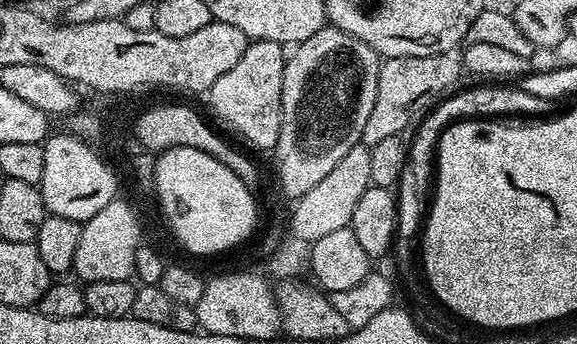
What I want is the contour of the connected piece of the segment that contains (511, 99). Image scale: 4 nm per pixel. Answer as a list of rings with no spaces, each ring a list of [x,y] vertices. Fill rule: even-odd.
[[[473,84],[470,90],[458,89],[426,113],[425,117],[416,123],[417,135],[407,146],[405,165],[408,170],[403,170],[405,176],[396,187],[397,196],[397,235],[401,238],[401,258],[409,252],[413,233],[415,233],[417,218],[420,217],[421,199],[425,196],[428,185],[429,166],[435,162],[437,142],[448,126],[462,120],[541,120],[554,113],[554,103],[543,96],[531,95],[520,89],[517,84]]]

